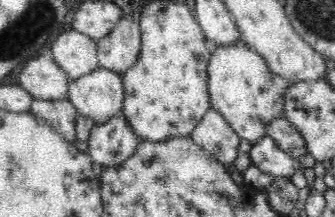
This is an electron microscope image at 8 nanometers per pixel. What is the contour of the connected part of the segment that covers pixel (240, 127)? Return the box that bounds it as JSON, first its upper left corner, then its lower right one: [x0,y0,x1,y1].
[207,41,293,141]

